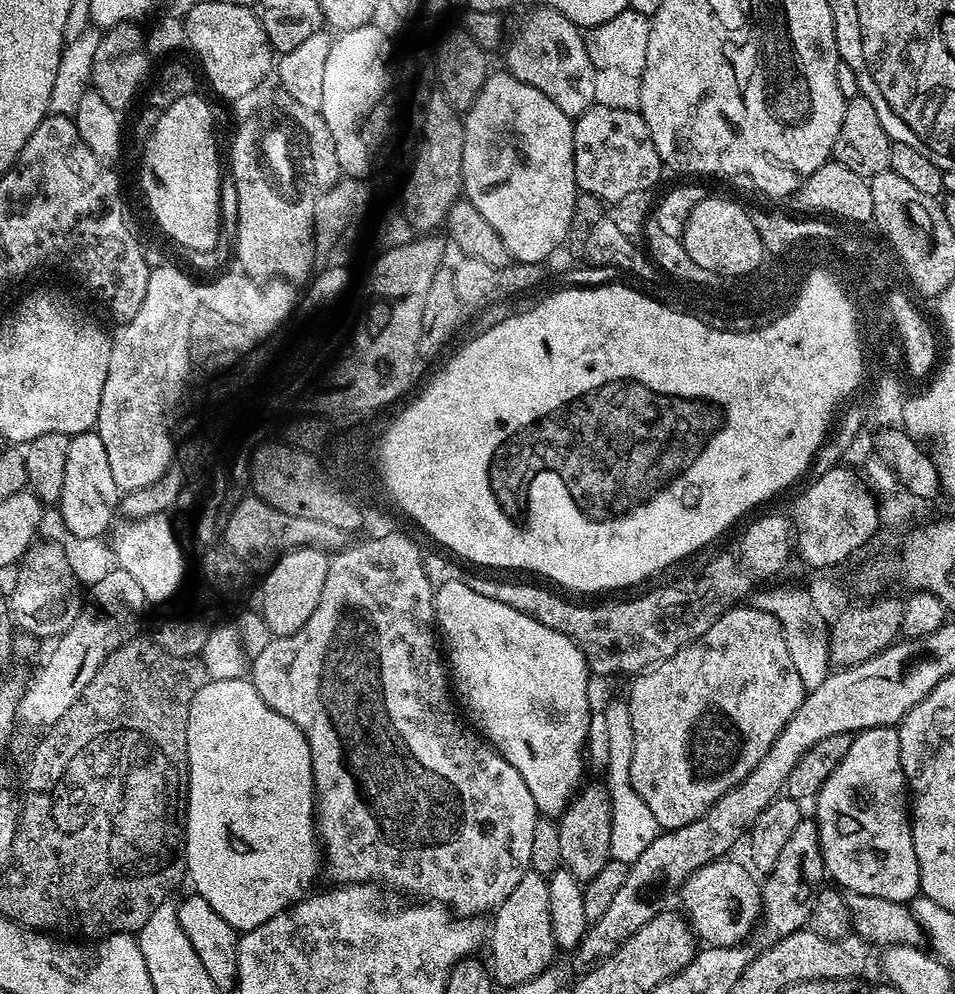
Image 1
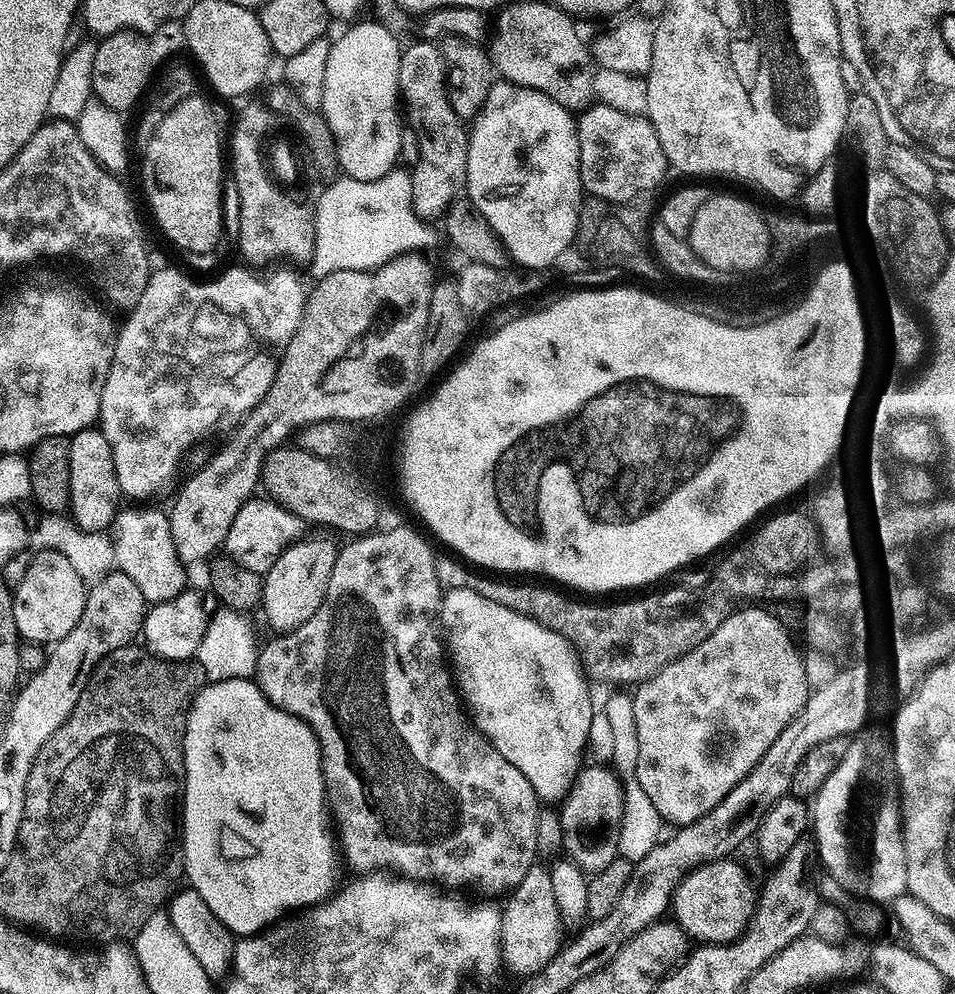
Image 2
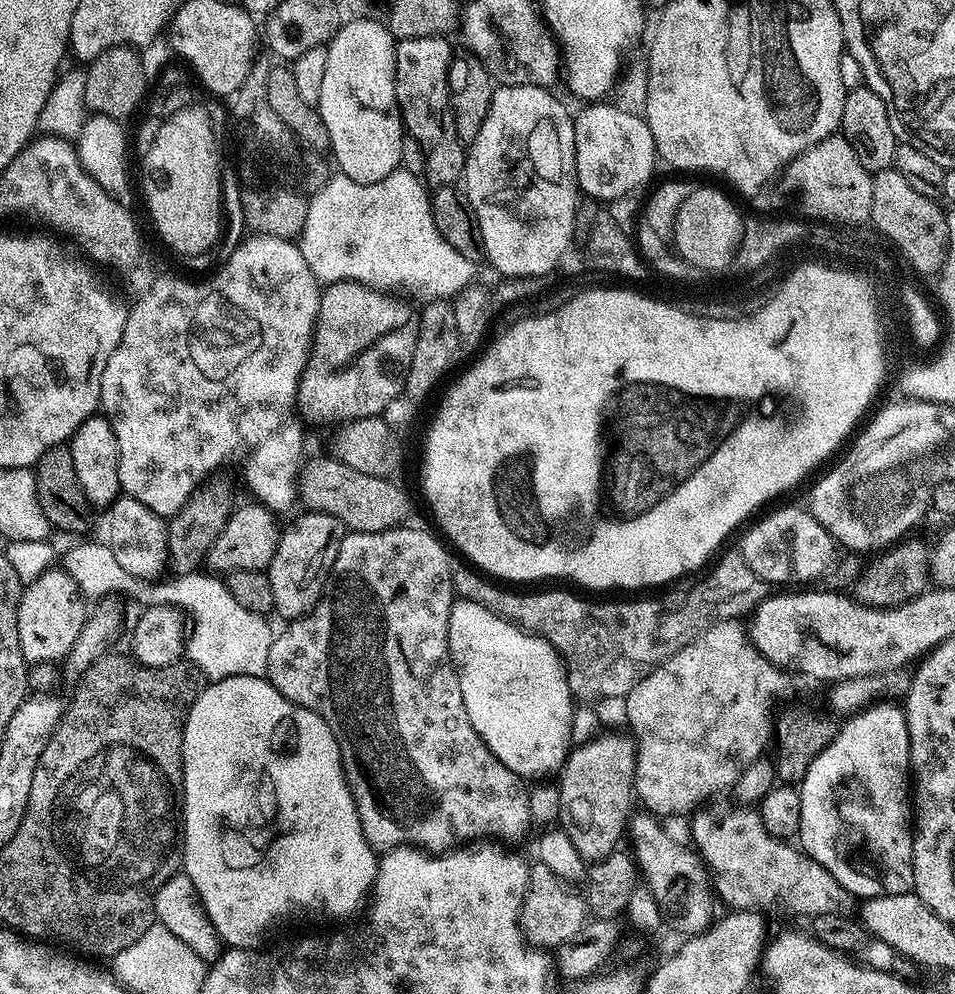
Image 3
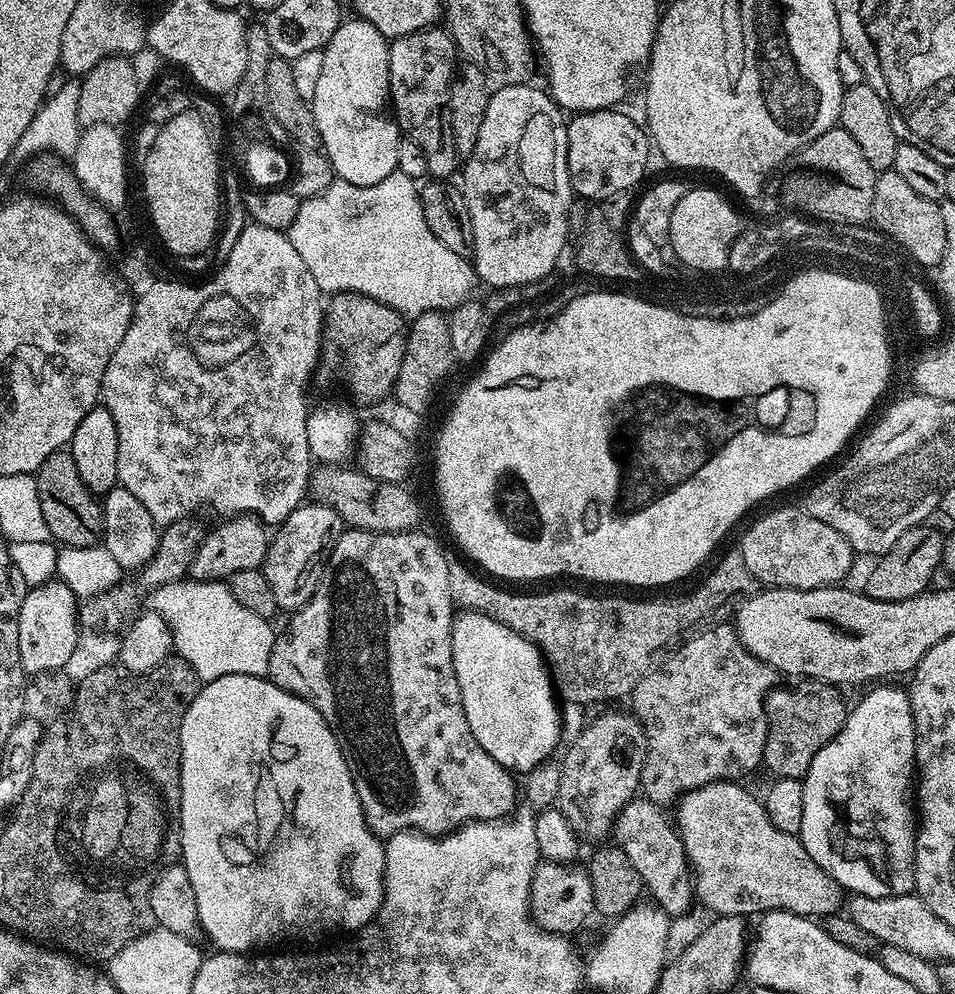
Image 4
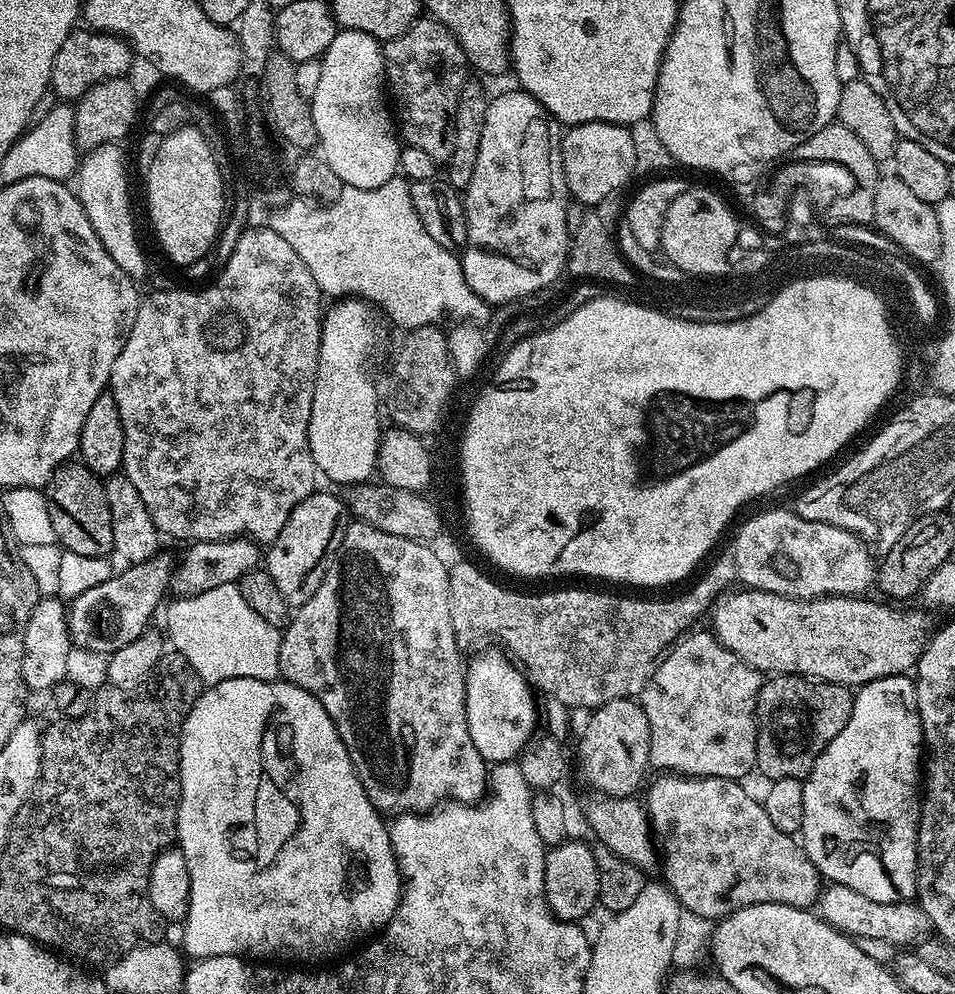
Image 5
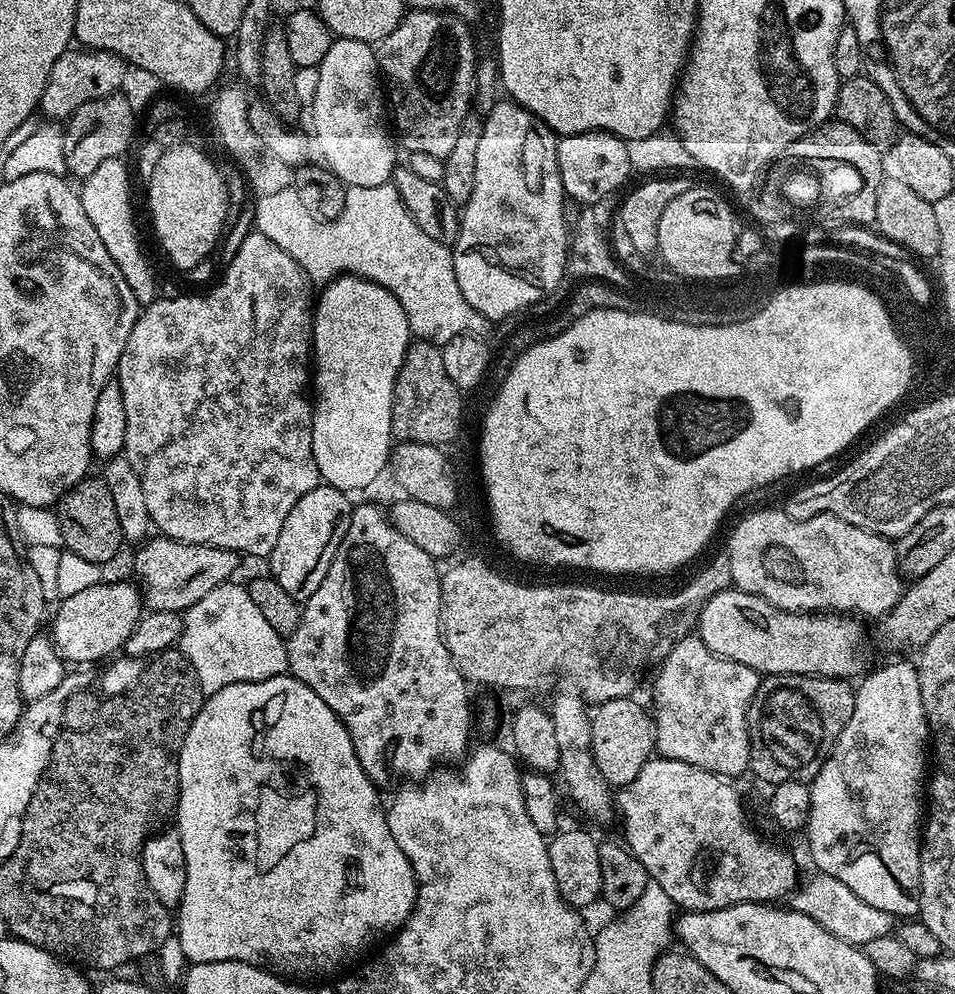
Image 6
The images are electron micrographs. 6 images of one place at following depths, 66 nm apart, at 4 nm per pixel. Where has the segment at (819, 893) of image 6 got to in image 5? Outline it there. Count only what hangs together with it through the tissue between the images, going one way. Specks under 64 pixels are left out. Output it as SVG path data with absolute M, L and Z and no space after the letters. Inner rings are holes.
M829 883L820 893L818 901L820 919L834 926L840 932L853 938L882 938L897 946L912 946L929 935L928 916L920 908L919 903L874 902L874 898L866 898L866 894L858 894L858 890L850 890L841 884Z

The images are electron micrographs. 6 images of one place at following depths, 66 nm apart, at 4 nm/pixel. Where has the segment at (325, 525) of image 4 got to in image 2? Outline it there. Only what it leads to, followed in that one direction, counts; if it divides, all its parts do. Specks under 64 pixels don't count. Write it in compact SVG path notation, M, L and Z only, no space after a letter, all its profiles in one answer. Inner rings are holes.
M316 530L309 540L300 538L289 545L284 553L270 566L264 577L264 602L262 613L268 619L268 624L273 628L273 633L283 634L292 632L306 618L314 615L314 610L322 606L326 586L330 582L330 574L334 570L334 562L338 551L337 537L328 530Z

